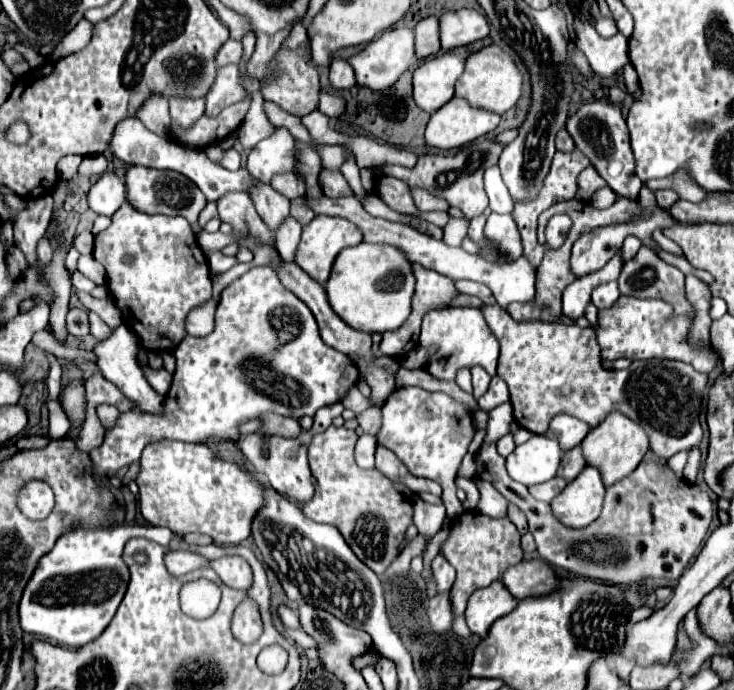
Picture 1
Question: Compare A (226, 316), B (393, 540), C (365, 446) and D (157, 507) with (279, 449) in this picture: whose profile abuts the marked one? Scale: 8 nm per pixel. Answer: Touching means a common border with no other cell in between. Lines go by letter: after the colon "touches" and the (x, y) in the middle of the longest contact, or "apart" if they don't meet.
A: touches (326, 405)
B: touches (308, 446)
C: apart
D: touches (256, 470)

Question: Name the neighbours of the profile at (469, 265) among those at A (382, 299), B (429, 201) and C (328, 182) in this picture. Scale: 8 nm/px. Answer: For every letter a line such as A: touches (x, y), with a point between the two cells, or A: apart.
A: touches (392, 245)
B: apart
C: touches (337, 196)

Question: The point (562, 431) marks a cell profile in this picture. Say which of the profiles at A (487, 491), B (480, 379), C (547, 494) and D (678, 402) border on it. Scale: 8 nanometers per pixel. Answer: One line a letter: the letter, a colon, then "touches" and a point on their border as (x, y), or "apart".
A: apart
B: apart
C: apart
D: touches (570, 415)

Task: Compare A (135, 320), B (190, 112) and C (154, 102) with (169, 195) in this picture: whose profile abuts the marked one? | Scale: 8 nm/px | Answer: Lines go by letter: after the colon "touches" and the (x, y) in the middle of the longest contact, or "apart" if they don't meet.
A: touches (161, 213)
B: apart
C: apart

